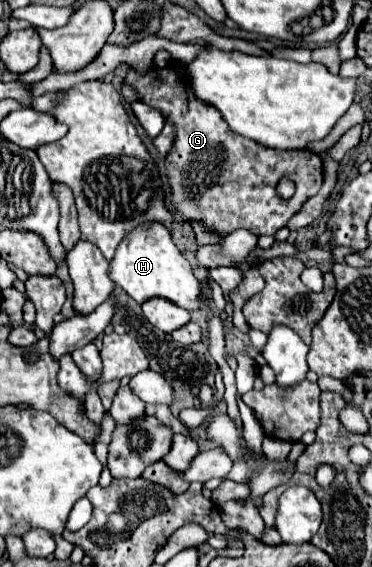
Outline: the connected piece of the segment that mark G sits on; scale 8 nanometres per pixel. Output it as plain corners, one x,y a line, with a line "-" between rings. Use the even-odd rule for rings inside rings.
169,64
165,70
149,70
147,74
137,74
133,68
129,70
127,84
135,86
139,100
145,104
157,108
163,112
163,116
175,124
177,128
177,140
173,144
171,154
165,158
167,164
167,176
173,188
173,204
179,216
187,220
201,220
205,226
217,230
219,234
231,234
237,228
247,228
257,236
269,234
273,236
279,228
287,224
287,220
301,210
301,206
319,192
323,182
323,162
321,156
317,156
311,150
275,150
261,146
241,134
235,134
227,122
221,118
217,108
211,108
209,104
195,98
191,92
191,86
187,82
187,76
183,74
183,66
-
287,176
295,182
297,192
291,200
281,200
277,196
277,182

